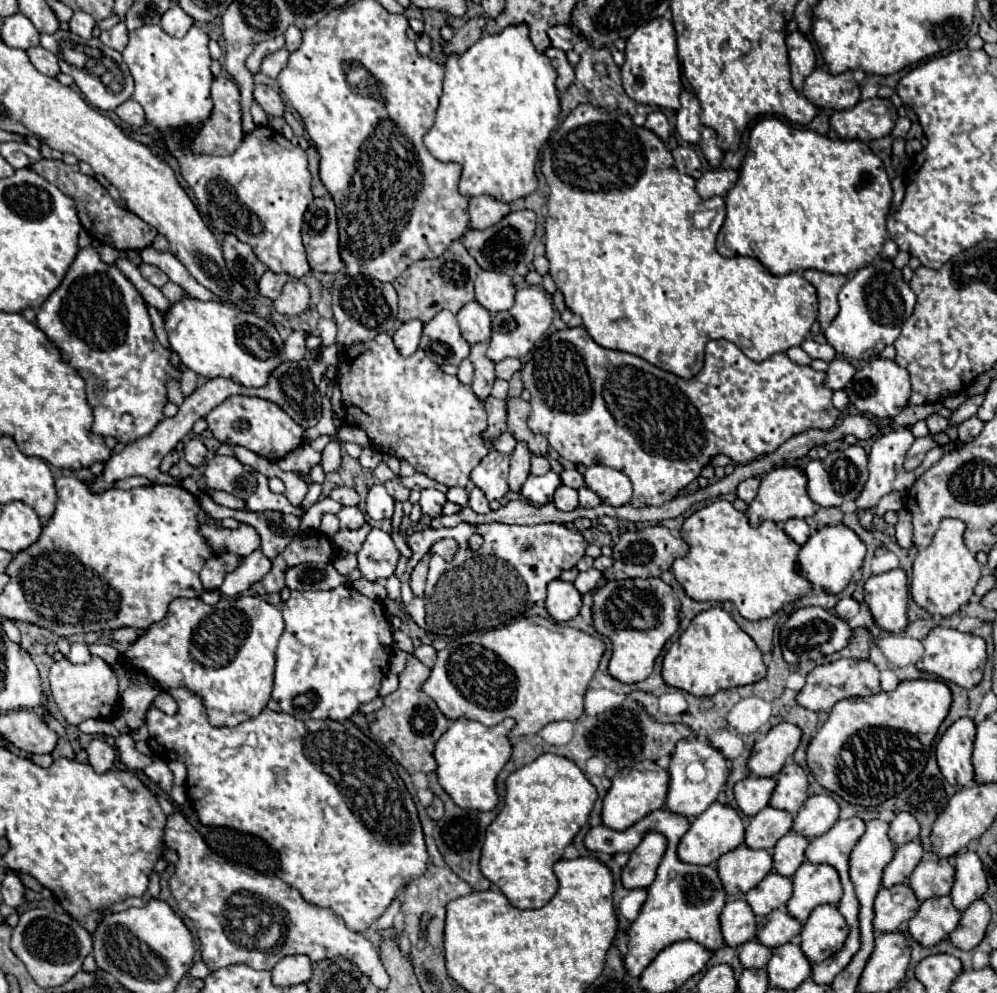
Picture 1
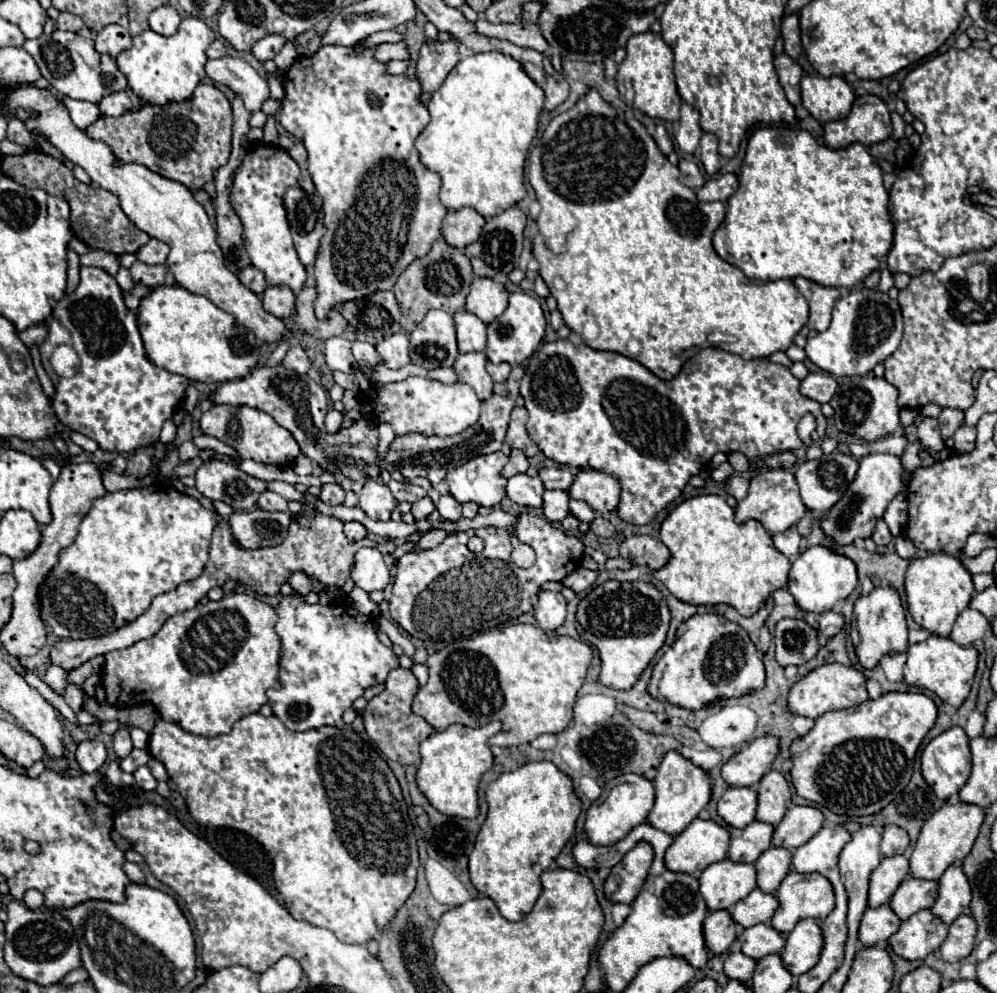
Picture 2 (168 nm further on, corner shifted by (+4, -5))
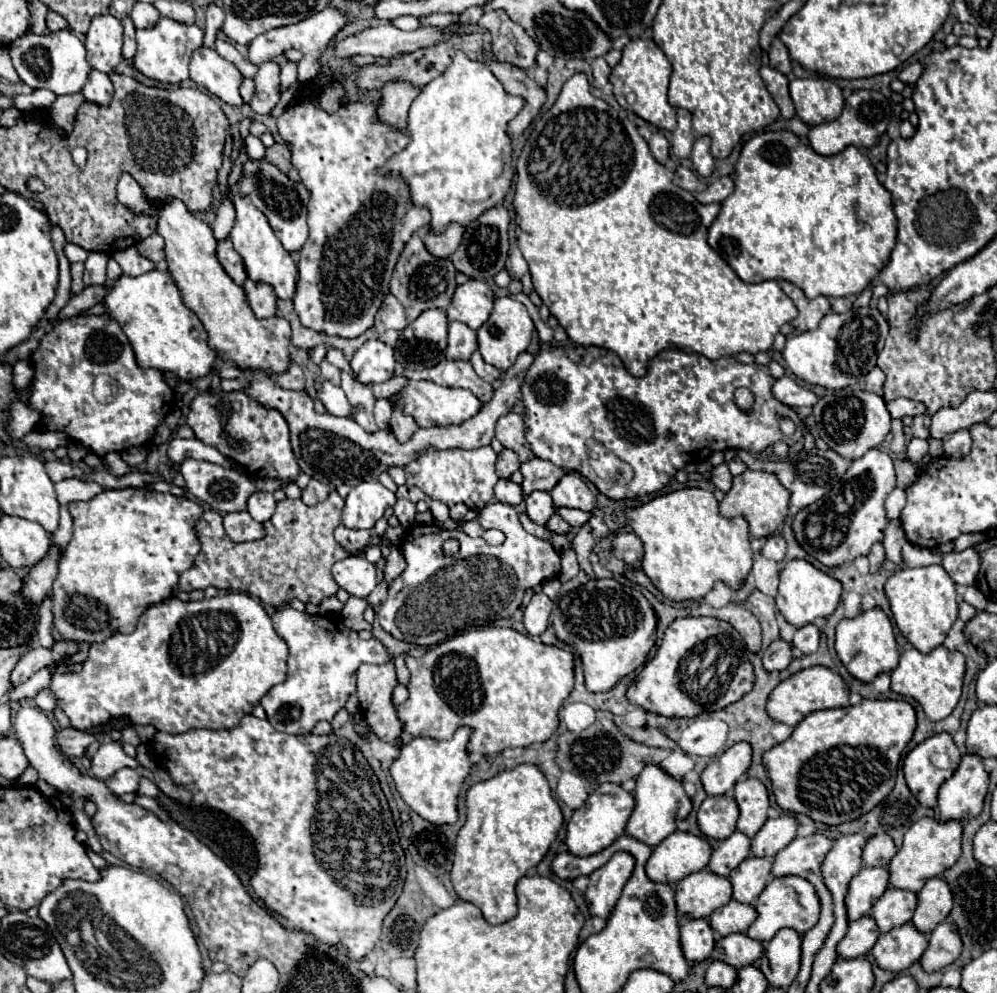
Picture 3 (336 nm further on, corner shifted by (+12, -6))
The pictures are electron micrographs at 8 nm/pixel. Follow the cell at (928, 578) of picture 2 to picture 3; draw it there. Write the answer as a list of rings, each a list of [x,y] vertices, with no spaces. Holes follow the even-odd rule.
[[[943,566],[901,568],[885,584],[885,594],[891,602],[891,612],[903,636],[923,654],[941,646],[951,624],[957,620],[957,590],[953,578]]]

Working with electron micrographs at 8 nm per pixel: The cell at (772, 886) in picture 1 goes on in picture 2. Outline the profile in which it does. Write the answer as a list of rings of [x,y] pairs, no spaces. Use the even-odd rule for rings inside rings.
[[[753,889],[745,899],[735,903],[731,917],[741,927],[753,927],[757,923],[769,923],[777,907],[779,907],[779,903],[777,903],[775,895]]]

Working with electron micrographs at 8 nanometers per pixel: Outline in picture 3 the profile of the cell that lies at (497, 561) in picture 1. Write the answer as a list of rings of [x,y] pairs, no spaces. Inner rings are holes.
[[[503,502],[487,504],[479,510],[479,524],[483,530],[501,530],[505,542],[501,546],[491,546],[483,538],[449,532],[435,524],[415,524],[409,528],[401,542],[407,568],[389,584],[389,596],[379,608],[379,622],[385,632],[409,644],[431,646],[511,616],[521,606],[527,588],[535,588],[543,580],[559,576],[559,550],[555,550],[549,540],[527,534],[519,524],[513,506]],[[447,538],[457,538],[461,542],[465,560],[461,554],[447,556],[443,552],[443,542]]]

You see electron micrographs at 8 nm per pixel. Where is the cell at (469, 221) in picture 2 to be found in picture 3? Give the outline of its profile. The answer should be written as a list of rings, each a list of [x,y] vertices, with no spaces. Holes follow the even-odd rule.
[[[449,224],[445,228],[443,234],[433,234],[429,228],[421,228],[417,234],[421,236],[421,240],[425,242],[427,250],[433,254],[433,256],[439,256],[439,258],[451,258],[451,254],[459,248],[461,240],[463,240],[463,232],[465,228],[461,224]]]

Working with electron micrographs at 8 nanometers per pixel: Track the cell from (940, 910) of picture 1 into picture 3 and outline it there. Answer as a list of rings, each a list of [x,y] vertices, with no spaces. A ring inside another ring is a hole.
[[[907,922],[887,934],[881,934],[871,952],[883,970],[901,972],[921,958],[927,944],[927,934]]]

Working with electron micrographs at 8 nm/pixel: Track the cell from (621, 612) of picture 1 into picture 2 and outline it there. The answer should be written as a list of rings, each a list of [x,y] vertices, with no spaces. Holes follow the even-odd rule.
[[[605,581],[591,589],[577,607],[577,633],[599,651],[599,683],[609,689],[631,689],[655,653],[663,647],[669,629],[669,607],[651,583]]]

